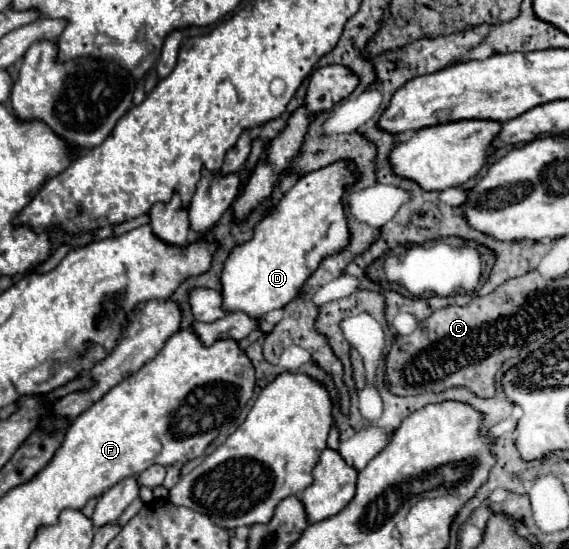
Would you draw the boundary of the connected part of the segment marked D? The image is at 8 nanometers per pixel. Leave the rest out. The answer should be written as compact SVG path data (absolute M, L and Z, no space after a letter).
M332 164L332 168L320 168L298 178L282 200L254 226L254 236L234 246L226 258L220 274L224 312L244 312L258 320L296 298L300 284L312 276L316 264L348 244L342 192L352 180L356 180L356 168L348 168L348 164Z

